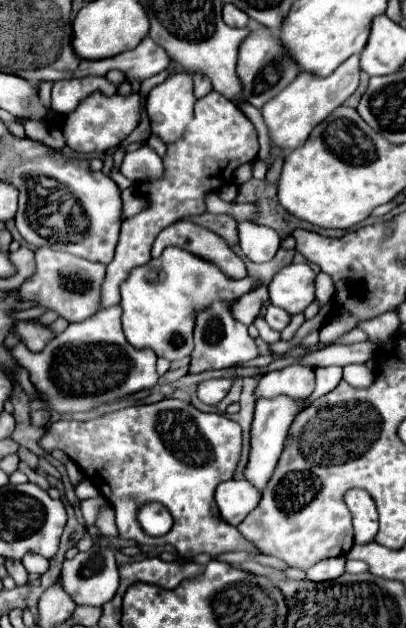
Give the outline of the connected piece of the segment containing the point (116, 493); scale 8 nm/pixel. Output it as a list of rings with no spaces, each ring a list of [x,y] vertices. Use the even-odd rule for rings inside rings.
[[[164,398],[156,404],[130,406],[88,422],[54,422],[40,446],[48,452],[58,448],[76,462],[84,478],[116,508],[116,526],[124,540],[154,546],[172,544],[182,558],[202,552],[216,556],[232,550],[258,554],[234,526],[220,518],[218,506],[214,506],[216,486],[234,476],[242,454],[242,428],[230,418],[200,412],[176,398]],[[148,500],[162,502],[174,518],[172,530],[160,538],[144,534],[136,520],[138,506]]]

